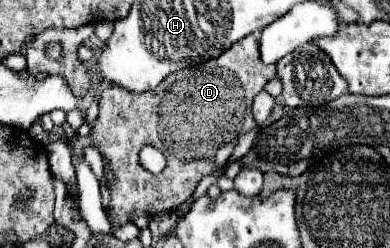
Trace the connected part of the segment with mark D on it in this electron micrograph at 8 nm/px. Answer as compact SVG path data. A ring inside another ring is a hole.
M249 35L221 57L205 61L205 65L171 73L157 89L129 93L129 89L117 85L107 87L101 93L97 125L87 137L75 135L71 149L77 157L83 157L85 147L95 147L107 159L111 173L109 219L113 225L121 227L131 223L133 213L153 217L155 213L175 211L185 203L205 175L227 163L239 137L257 127L251 115L251 103L273 77L275 65L261 63L257 35ZM145 145L159 149L167 159L159 175L149 173L137 163L137 153Z

